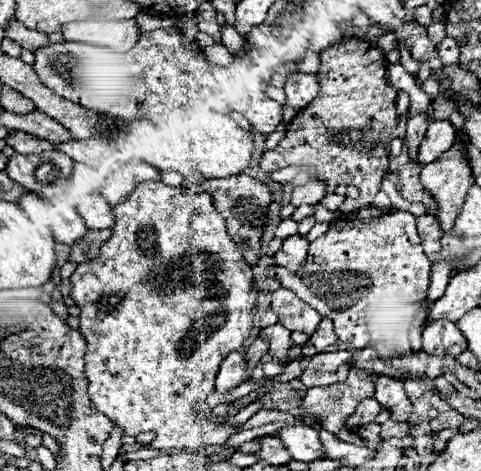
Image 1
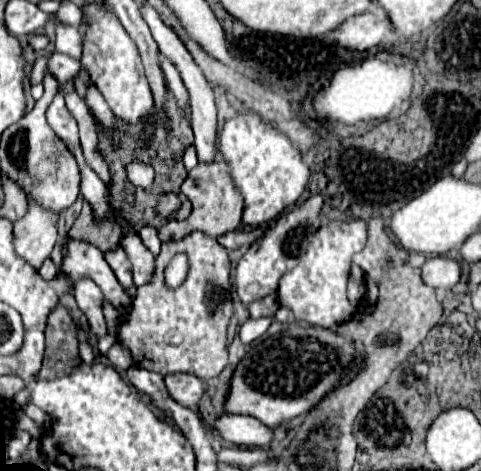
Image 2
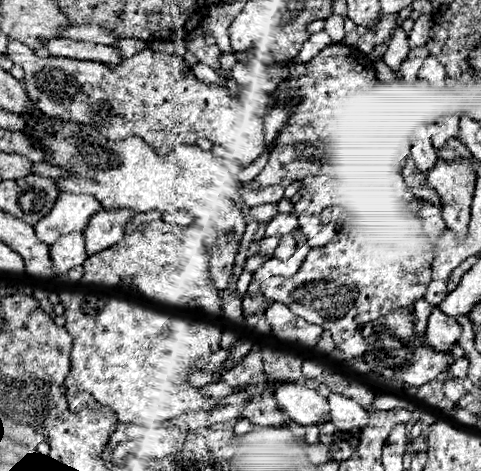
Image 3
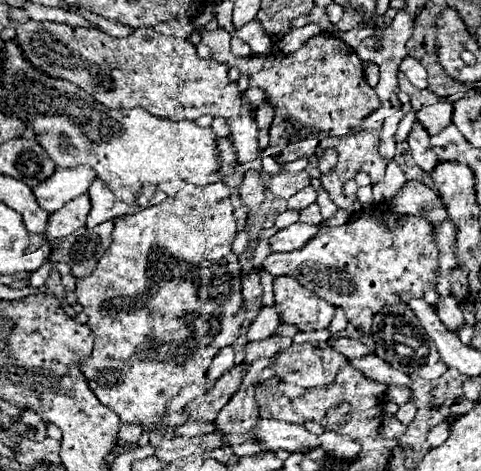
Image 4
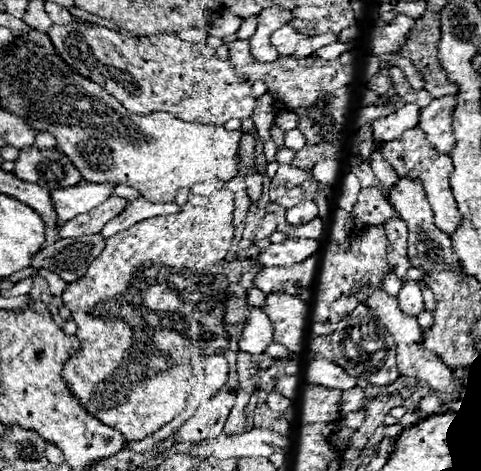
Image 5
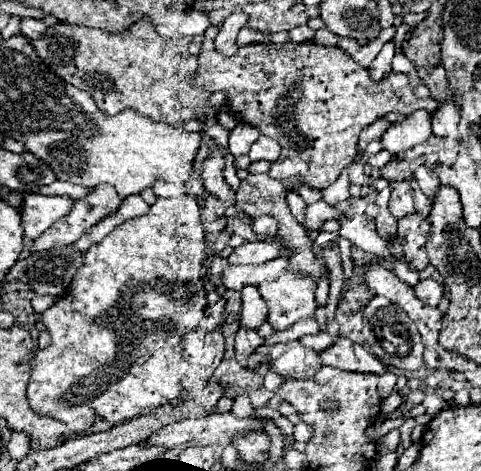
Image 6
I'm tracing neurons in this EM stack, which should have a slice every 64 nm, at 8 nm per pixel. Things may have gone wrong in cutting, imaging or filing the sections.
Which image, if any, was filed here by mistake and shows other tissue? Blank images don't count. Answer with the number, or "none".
2

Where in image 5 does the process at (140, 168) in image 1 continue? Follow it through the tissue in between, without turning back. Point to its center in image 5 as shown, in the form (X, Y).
(138, 211)

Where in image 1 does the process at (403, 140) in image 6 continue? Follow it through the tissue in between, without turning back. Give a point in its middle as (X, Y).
(439, 137)

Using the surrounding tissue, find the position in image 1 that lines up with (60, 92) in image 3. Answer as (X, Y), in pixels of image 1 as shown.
(67, 71)

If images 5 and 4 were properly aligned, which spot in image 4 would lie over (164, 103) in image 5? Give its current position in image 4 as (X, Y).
(136, 94)

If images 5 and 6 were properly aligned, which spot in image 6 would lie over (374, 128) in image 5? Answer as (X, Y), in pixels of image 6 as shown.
(392, 142)

